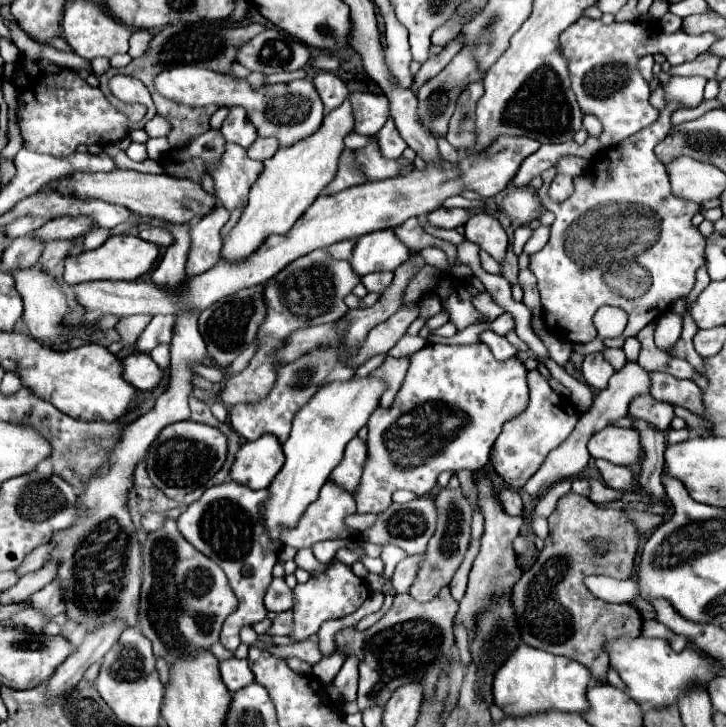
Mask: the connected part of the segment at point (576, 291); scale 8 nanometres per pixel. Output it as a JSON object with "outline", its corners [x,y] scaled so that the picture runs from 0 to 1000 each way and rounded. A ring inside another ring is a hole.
{"outline":[[[926,105],[923,116],[915,121],[923,143],[920,143],[920,149],[915,149],[909,154],[909,162],[901,171],[895,171],[890,179],[882,179],[879,184],[854,195],[851,201],[826,206],[824,215],[815,220],[815,234],[818,234],[815,242],[791,245],[791,264],[777,278],[760,278],[753,267],[760,245],[767,239],[766,231],[760,230],[747,239],[748,253],[747,259],[741,261],[741,272],[747,278],[747,283],[766,297],[766,303],[758,311],[760,319],[758,319],[755,336],[744,347],[730,352],[730,371],[736,374],[736,380],[741,385],[752,454],[758,459],[763,459],[766,465],[777,465],[782,470],[799,470],[799,473],[815,470],[821,465],[821,451],[815,446],[815,435],[826,421],[840,418],[840,421],[851,421],[851,424],[862,426],[868,446],[862,448],[857,462],[832,468],[832,476],[857,479],[862,465],[876,462],[893,443],[904,440],[912,429],[917,429],[920,421],[926,418],[926,413],[950,404],[956,385],[959,385],[956,382],[959,371],[970,363],[972,327],[950,305],[953,297],[959,292],[964,292],[964,283],[959,278],[950,278],[950,275],[942,275],[942,272],[934,272],[926,267],[917,228],[904,217],[901,201],[920,187],[920,182],[926,176],[923,157],[928,151],[934,151],[939,146],[956,149],[967,140],[970,118],[972,118],[972,107]],[[843,347],[871,347],[865,355],[860,355],[860,363],[865,363],[868,374],[860,374],[860,380],[851,380],[851,385],[846,385],[846,377],[854,369],[860,369],[857,349],[846,349],[846,355],[843,355]],[[832,377],[840,380],[837,388],[832,385]]]}

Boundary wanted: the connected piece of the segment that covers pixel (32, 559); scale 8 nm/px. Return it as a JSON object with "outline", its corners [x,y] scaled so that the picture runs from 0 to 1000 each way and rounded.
{"outline":[[[72,746],[47,754],[47,757],[41,759],[41,765],[36,765],[36,770],[30,773],[30,779],[25,781],[25,790],[30,792],[30,790],[39,790],[39,787],[44,787],[44,784],[58,781],[61,773],[69,768],[69,759],[72,759],[72,757],[74,757],[74,748],[72,748]]]}

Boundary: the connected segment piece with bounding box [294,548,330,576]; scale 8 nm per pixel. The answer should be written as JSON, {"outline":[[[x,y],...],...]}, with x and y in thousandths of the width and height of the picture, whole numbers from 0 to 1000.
{"outline":[[[424,754],[410,757],[410,762],[408,762],[405,773],[410,776],[410,781],[416,781],[416,784],[427,787],[430,792],[433,792],[433,790],[438,790],[438,787],[446,787],[446,784],[455,779],[455,776],[441,776],[441,773],[430,765],[430,759],[427,759]]]}

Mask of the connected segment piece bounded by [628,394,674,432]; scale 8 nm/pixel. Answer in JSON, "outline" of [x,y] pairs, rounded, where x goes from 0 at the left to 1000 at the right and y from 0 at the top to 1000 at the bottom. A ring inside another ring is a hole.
{"outline":[[[884,542],[879,547],[873,547],[873,553],[868,553],[868,564],[865,569],[871,575],[879,575],[879,578],[890,578],[895,583],[901,583],[906,591],[920,591],[926,575],[928,575],[928,567],[926,567],[926,556],[917,556],[917,553],[906,553],[901,550],[895,542]]]}

